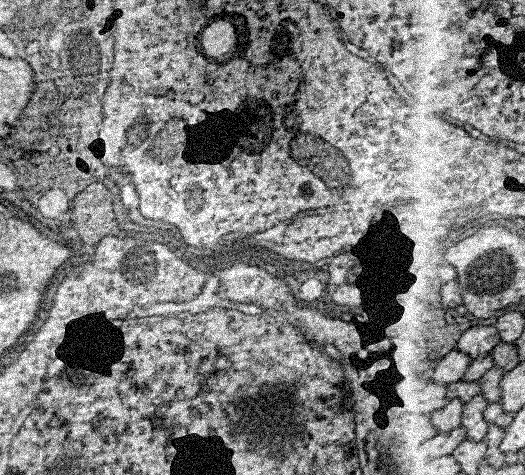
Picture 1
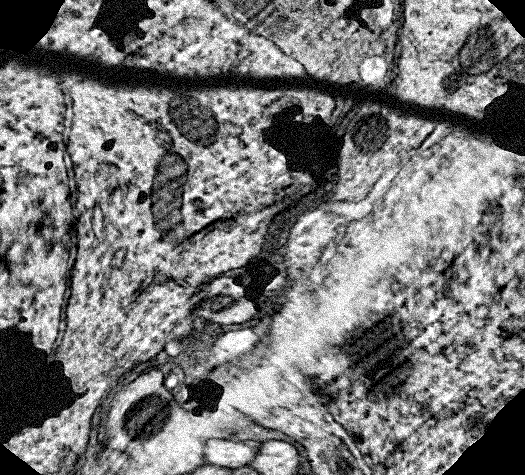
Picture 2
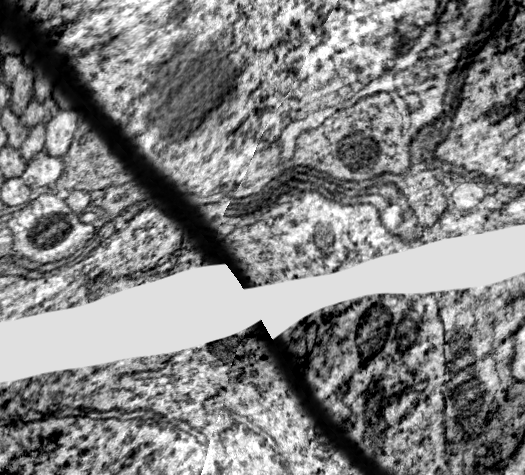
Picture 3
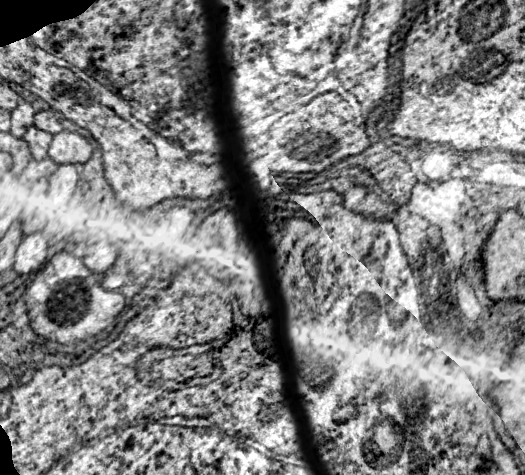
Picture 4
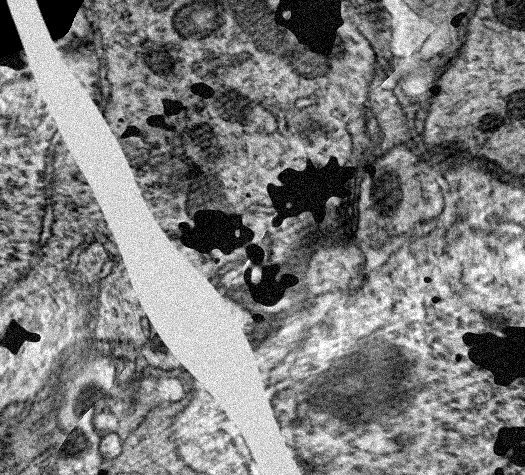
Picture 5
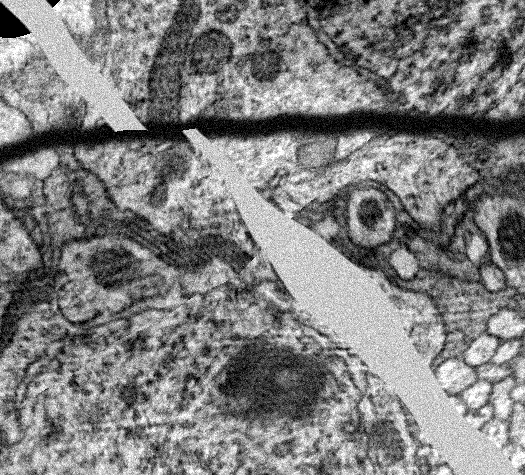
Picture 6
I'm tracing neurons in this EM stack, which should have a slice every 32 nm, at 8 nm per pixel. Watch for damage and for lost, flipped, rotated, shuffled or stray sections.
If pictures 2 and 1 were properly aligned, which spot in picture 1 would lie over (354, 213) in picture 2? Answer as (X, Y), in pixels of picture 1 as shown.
(204, 303)

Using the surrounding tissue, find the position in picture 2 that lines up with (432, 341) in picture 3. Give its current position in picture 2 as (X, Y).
(285, 67)

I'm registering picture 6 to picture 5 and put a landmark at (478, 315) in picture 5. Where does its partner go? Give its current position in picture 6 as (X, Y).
(138, 379)

